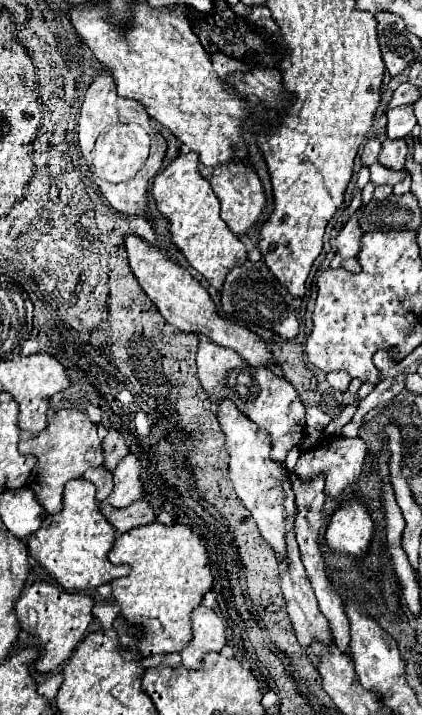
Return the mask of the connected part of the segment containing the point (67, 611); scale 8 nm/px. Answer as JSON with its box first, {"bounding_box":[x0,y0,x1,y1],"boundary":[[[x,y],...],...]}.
{"bounding_box":[16,581,94,671],"boundary":[[[36,581],[26,587],[16,601],[16,613],[22,629],[42,639],[42,657],[36,661],[38,671],[56,671],[64,661],[70,659],[82,635],[92,621],[94,599],[84,593],[72,593],[50,581]]]}

